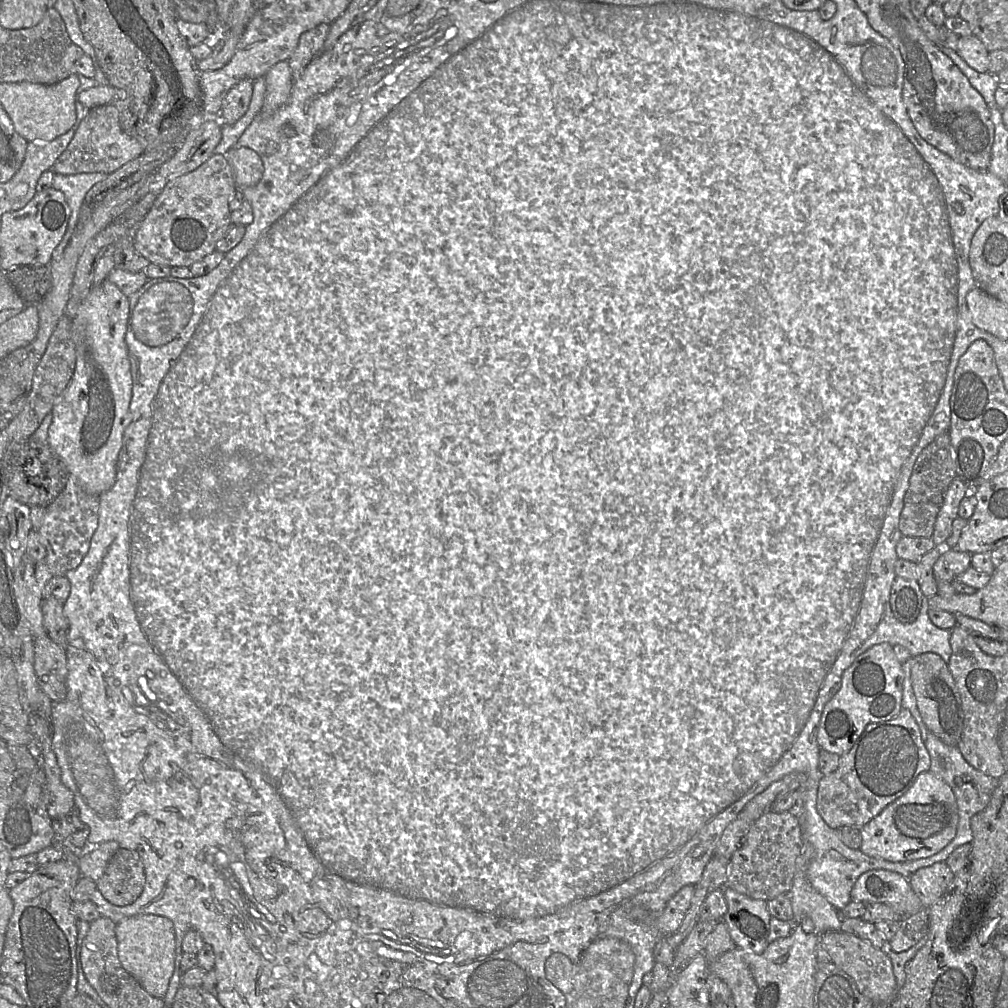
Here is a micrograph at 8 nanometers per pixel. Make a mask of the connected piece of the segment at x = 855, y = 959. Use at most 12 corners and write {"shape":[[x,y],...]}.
{"shape":[[842,931],[820,935],[831,962],[874,1004],[898,987],[886,949]]}

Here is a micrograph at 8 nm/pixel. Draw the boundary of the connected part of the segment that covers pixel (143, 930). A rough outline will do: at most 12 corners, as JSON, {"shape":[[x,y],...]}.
{"shape":[[141,914],[115,927],[122,967],[155,998],[174,971],[175,927]]}

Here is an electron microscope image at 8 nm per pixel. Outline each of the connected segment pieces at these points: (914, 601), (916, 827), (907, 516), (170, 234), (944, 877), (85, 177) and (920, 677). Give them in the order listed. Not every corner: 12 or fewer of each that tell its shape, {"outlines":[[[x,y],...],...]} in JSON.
{"outlines":[[[895,577],[890,593],[894,617],[914,622],[923,593],[918,581]],[[927,771],[860,829],[860,850],[929,858],[954,839],[952,789]],[[904,504],[904,537],[932,538],[940,506]],[[224,155],[168,182],[138,225],[149,263],[216,250],[237,194]],[[945,862],[908,882],[925,909],[947,891],[954,873]],[[54,173],[52,187],[64,194],[71,215],[52,252],[58,260],[78,223],[86,194],[108,174]],[[913,657],[911,682],[927,729],[958,746],[964,714],[948,664]]]}

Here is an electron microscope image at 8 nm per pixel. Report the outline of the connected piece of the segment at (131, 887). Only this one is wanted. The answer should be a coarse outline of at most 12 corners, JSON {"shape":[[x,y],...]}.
{"shape":[[120,848],[96,882],[103,898],[128,906],[145,886],[136,851]]}

